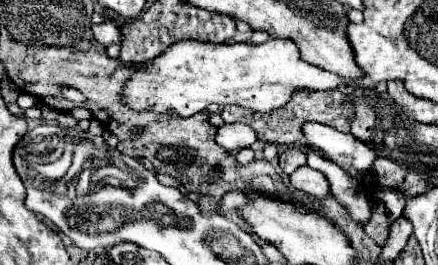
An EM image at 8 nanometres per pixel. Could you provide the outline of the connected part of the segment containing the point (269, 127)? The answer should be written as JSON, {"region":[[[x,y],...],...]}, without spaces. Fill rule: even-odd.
{"region":[[[329,90],[329,92],[301,92],[293,96],[293,102],[287,106],[281,106],[281,110],[273,110],[269,114],[253,112],[249,108],[241,106],[225,106],[221,110],[221,116],[225,122],[243,122],[249,124],[255,132],[257,138],[263,142],[273,142],[273,144],[305,144],[301,138],[301,124],[303,122],[321,122],[327,126],[333,126],[341,132],[349,132],[349,114],[345,114],[345,94],[339,90]]]}

